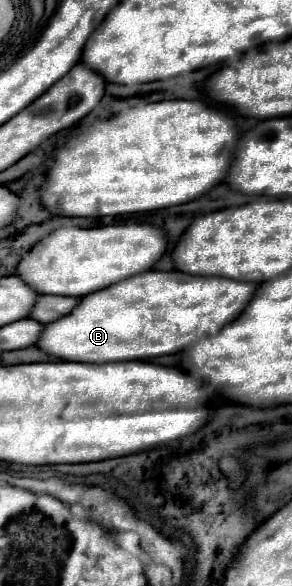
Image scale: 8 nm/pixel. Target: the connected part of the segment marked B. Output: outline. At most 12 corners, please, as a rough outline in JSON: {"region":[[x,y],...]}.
{"region":[[140,273],[88,293],[36,347],[148,361],[220,331],[254,283]]}

